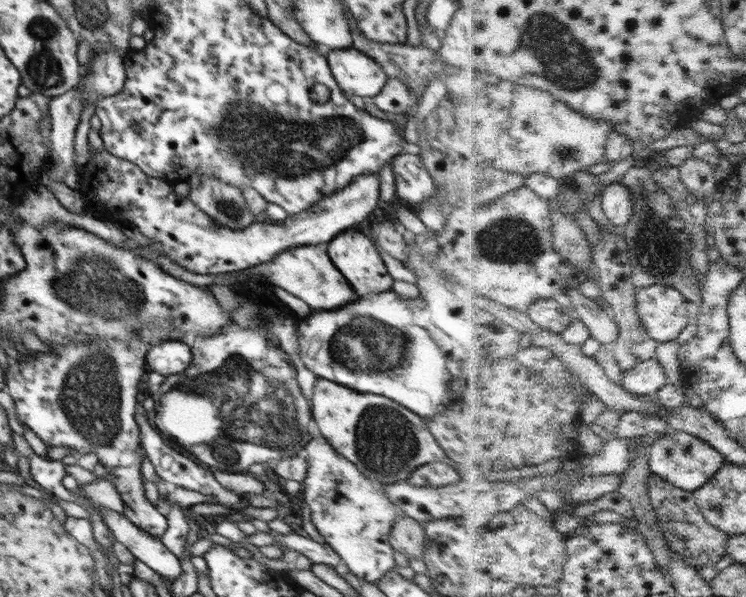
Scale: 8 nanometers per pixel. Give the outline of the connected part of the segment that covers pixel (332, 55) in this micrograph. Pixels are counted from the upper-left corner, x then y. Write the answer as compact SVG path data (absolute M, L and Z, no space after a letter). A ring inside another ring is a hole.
M353 47L326 50L326 60L332 77L346 96L374 97L389 79L374 59Z

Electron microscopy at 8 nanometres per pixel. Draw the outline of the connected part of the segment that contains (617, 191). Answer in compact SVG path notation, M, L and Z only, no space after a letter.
M622 182L612 183L605 188L603 208L612 224L618 229L623 229L633 219L635 213L632 192Z

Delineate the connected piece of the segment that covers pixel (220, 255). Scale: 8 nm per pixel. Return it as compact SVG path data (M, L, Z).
M89 146L88 161L79 169L81 190L88 197L96 196L102 204L105 202L106 208L100 212L100 217L138 227L150 242L158 246L162 254L186 270L203 275L244 270L268 262L283 250L295 246L329 243L347 229L364 227L378 214L380 201L379 174L370 173L353 178L345 189L318 201L310 210L287 215L283 222L270 222L262 218L246 228L232 230L202 212L190 198L176 194L173 183L148 176L133 162L123 161L105 148L95 151Z

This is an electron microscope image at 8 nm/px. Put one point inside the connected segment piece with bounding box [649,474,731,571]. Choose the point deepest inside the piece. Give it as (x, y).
(687, 529)

